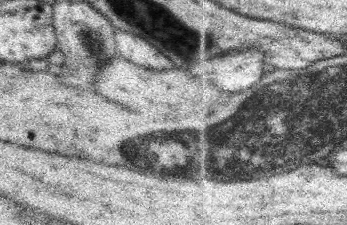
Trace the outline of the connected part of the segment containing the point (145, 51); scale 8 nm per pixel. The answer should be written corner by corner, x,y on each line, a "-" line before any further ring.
113,28
115,50
118,56
131,61
134,65
146,67
146,69
170,69
174,67
169,59
166,59
158,49
154,49
144,39
126,33
126,30

